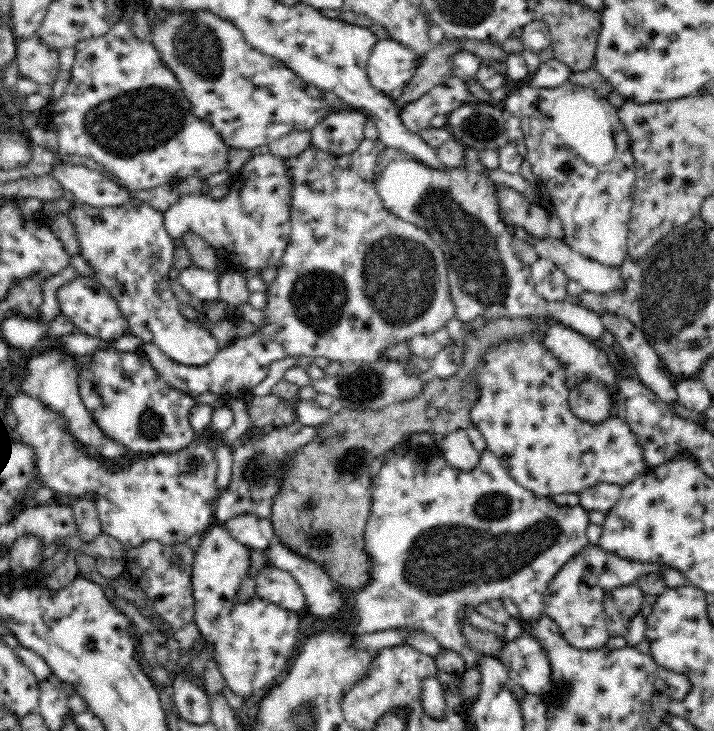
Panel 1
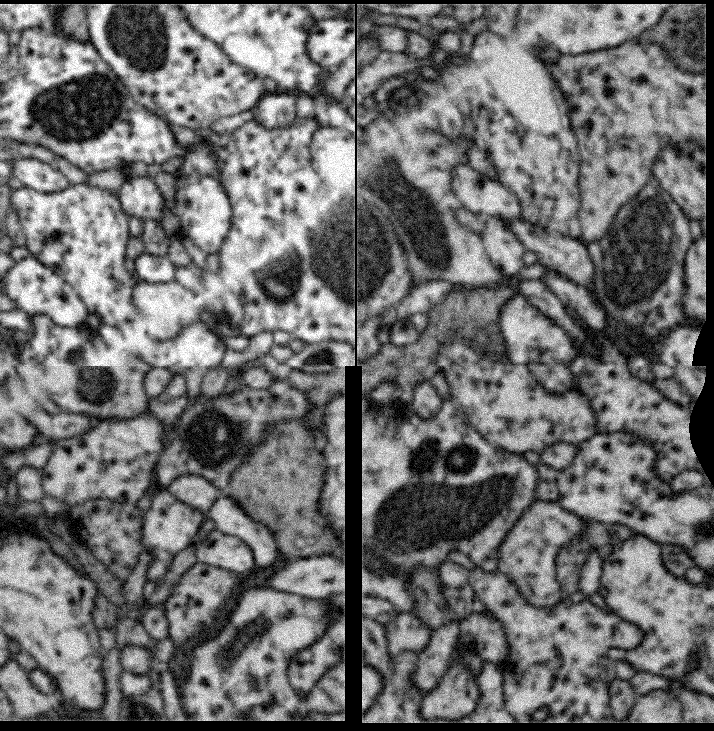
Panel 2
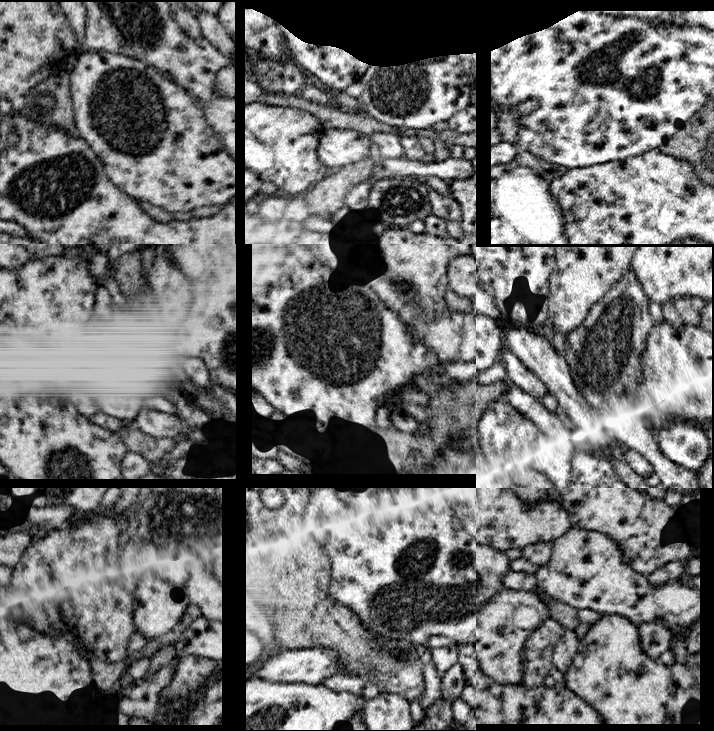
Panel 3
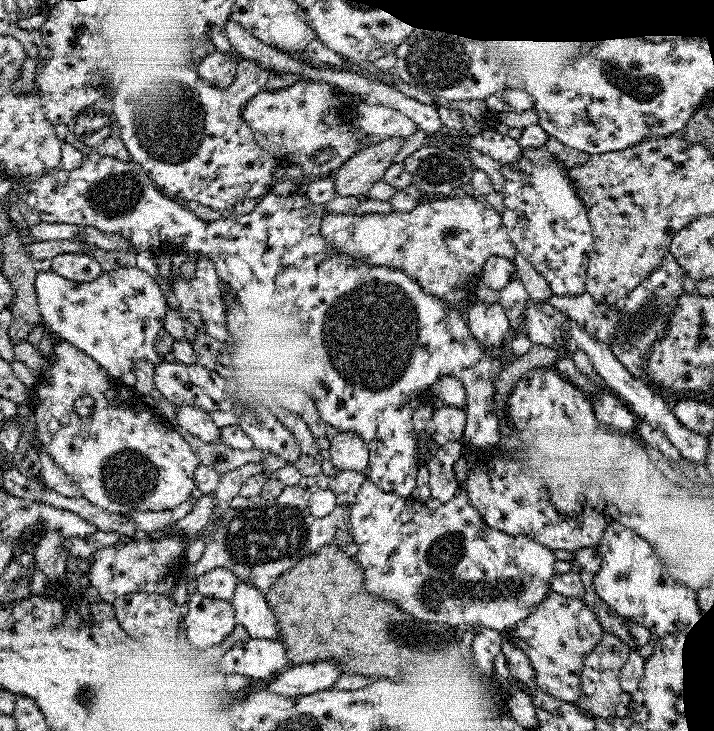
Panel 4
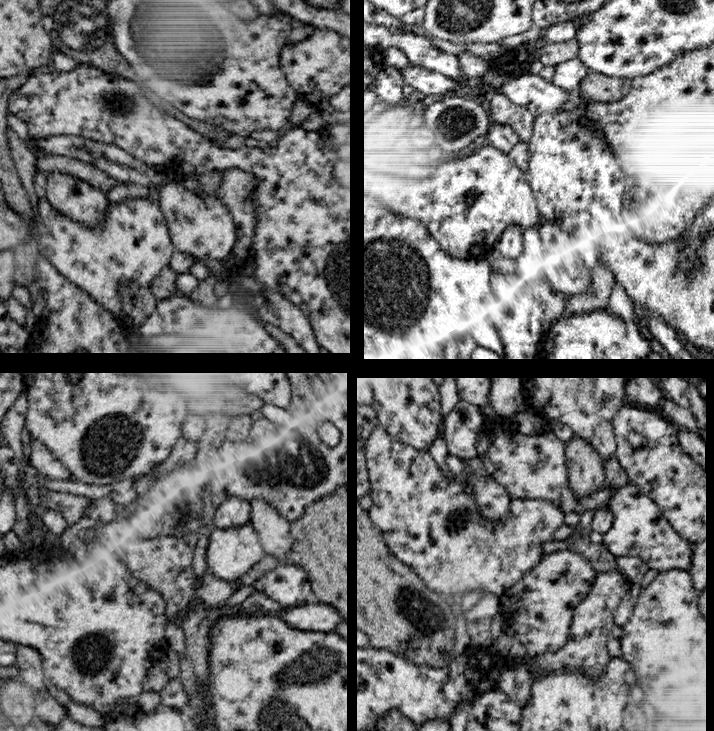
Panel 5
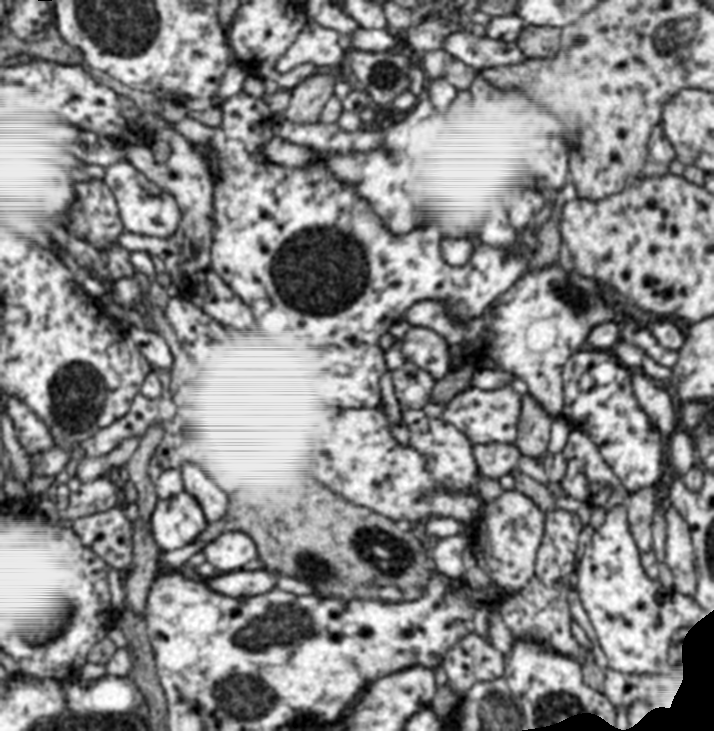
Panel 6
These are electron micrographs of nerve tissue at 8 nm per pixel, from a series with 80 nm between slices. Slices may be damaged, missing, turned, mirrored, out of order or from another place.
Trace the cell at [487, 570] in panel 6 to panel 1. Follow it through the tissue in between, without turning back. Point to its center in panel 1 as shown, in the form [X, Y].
[575, 598]

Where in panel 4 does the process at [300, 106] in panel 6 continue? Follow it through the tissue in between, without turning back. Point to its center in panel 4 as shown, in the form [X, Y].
[365, 169]

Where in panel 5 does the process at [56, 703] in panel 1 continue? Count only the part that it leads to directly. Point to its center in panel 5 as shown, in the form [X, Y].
[30, 665]

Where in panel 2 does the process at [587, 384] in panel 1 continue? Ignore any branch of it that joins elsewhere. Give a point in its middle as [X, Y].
[550, 368]

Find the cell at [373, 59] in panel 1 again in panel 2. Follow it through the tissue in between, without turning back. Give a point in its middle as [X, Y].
[331, 41]

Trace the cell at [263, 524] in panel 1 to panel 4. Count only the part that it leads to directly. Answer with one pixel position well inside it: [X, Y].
[219, 583]

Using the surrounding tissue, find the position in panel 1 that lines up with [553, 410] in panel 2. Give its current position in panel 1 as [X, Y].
[593, 452]

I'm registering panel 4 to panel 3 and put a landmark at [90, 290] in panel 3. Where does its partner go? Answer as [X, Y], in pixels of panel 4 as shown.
[157, 298]

